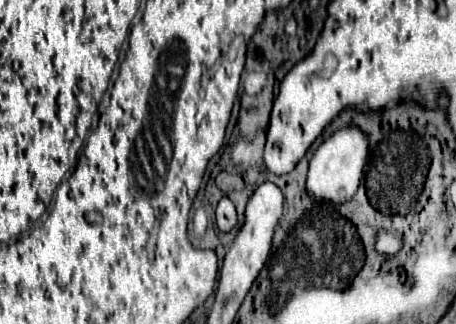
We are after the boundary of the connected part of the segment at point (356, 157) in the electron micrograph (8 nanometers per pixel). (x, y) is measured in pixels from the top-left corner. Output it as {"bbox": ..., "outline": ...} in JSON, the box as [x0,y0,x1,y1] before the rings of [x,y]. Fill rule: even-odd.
{"bbox":[306,126,368,202],"outline":[[[344,126],[336,130],[322,146],[314,152],[306,190],[312,198],[330,200],[330,202],[348,202],[360,186],[360,178],[364,174],[364,164],[368,158],[368,134],[362,132],[358,126]]]}

